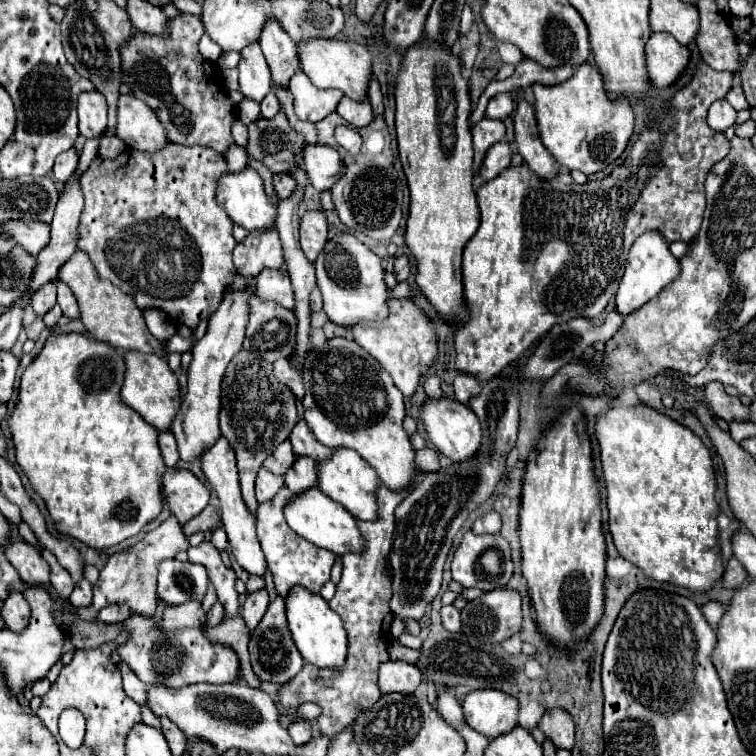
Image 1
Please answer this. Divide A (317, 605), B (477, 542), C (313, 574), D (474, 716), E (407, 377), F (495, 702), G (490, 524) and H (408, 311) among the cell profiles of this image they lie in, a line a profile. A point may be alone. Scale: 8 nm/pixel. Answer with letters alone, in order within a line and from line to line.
A
B
C
D F
E H
G

